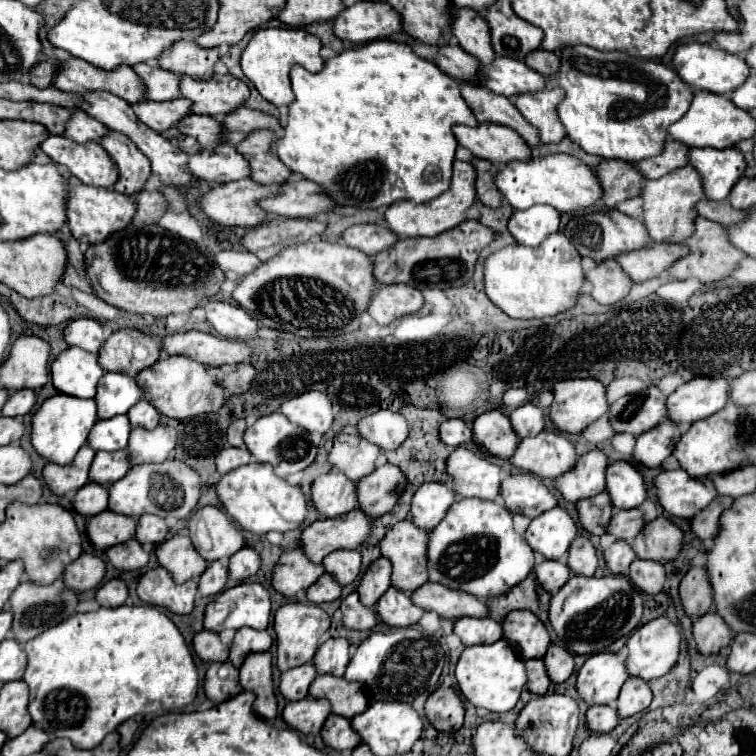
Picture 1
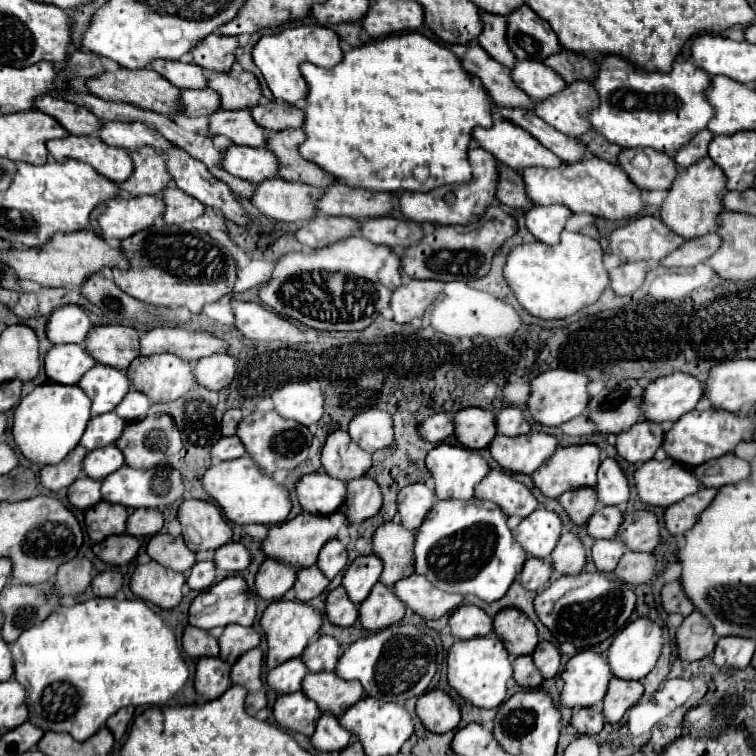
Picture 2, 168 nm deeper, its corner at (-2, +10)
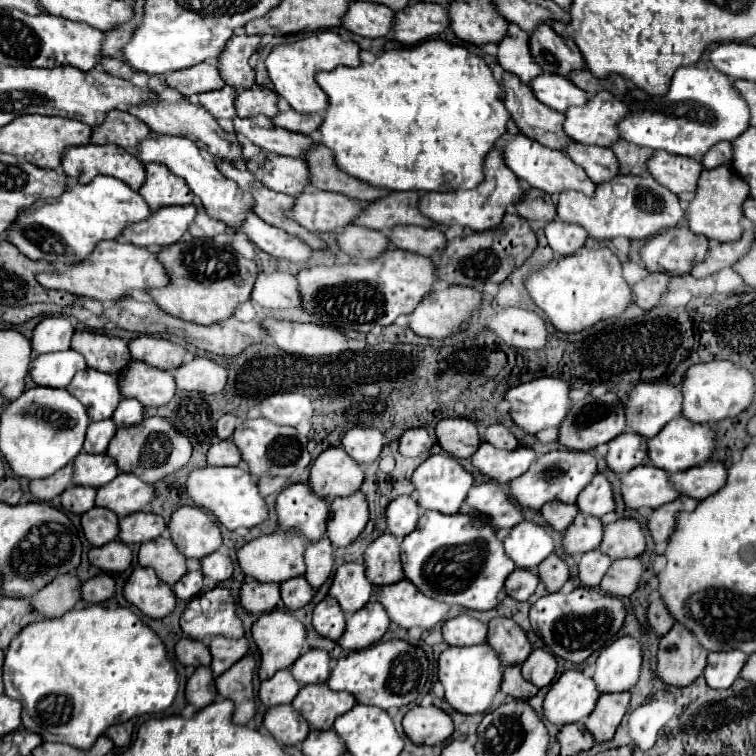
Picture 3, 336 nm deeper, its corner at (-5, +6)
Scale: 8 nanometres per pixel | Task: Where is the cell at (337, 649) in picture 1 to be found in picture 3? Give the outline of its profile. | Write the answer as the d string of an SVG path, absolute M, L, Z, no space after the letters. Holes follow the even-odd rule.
M311 648L291 666L291 670L295 680L299 680L301 684L327 682L331 674L331 656L327 650Z

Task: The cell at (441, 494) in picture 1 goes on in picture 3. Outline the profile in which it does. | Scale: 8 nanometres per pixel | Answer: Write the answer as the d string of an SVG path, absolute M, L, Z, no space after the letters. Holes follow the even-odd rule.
M399 496L387 508L387 528L391 534L403 538L415 530L421 508L413 496Z

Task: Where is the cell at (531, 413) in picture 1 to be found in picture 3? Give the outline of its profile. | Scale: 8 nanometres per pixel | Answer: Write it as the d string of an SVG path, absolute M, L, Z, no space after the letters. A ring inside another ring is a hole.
M503 424L489 426L483 434L483 440L493 444L495 448L501 448L501 450L513 450L519 446L519 440L515 438L515 434L509 428L505 428Z

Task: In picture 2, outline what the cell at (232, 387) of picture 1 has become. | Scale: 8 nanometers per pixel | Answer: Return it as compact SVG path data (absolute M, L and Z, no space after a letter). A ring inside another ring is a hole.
M214 354L198 360L194 364L194 380L206 390L222 390L226 388L236 374L236 360L228 354Z

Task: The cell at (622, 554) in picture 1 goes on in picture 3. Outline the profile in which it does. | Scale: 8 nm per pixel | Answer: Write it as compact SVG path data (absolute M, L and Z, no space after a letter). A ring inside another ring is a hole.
M591 550L591 552L585 552L579 560L579 578L581 578L581 584L583 586L589 586L589 588L597 588L605 576L605 572L609 570L611 566L611 558L599 550Z

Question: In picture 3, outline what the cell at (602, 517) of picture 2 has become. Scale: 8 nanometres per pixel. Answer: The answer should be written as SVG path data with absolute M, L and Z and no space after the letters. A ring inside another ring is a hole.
M577 514L575 522L567 528L567 534L563 536L563 544L569 554L581 556L583 552L599 548L603 540L603 522L595 516Z

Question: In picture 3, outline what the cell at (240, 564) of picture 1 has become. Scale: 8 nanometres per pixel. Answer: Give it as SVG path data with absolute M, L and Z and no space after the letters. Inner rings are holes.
M213 552L213 554L209 554L201 560L201 570L207 578L213 578L215 582L223 582L223 580L231 578L231 574L235 570L235 564L227 554Z

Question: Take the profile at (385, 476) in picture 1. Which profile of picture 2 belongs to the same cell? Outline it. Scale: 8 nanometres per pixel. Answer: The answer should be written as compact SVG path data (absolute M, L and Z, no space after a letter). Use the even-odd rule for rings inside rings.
M366 476L350 480L344 506L346 508L342 508L342 512L346 512L346 520L350 524L360 524L380 510L382 492L378 484Z

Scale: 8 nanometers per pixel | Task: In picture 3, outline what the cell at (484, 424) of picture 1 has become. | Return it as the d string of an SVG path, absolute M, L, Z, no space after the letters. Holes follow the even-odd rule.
M445 418L435 426L435 432L437 442L455 458L471 458L481 444L477 424L471 418Z

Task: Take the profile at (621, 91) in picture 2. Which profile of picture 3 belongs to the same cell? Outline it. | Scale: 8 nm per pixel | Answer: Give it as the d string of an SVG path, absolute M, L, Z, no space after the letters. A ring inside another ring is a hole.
M677 68L665 96L649 96L645 90L633 86L621 102L627 106L627 116L617 124L621 140L695 160L701 160L713 144L721 140L731 142L749 128L749 108L745 108L745 100L733 92L733 82L715 68Z

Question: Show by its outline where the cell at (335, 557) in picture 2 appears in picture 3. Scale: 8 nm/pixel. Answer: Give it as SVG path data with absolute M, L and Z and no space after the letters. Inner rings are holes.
M327 536L307 548L305 564L305 578L309 580L309 584L313 584L313 588L321 588L333 570L333 546Z

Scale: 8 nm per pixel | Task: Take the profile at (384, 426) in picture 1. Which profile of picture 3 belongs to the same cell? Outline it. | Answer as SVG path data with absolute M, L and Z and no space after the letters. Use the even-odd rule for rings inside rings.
M351 428L341 440L345 452L353 456L359 464L375 462L383 450L385 436L379 428Z

